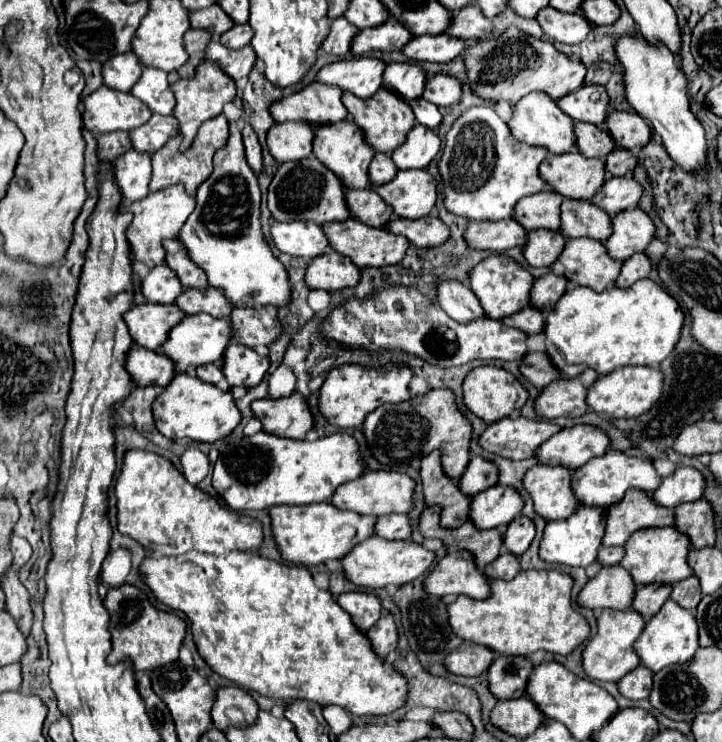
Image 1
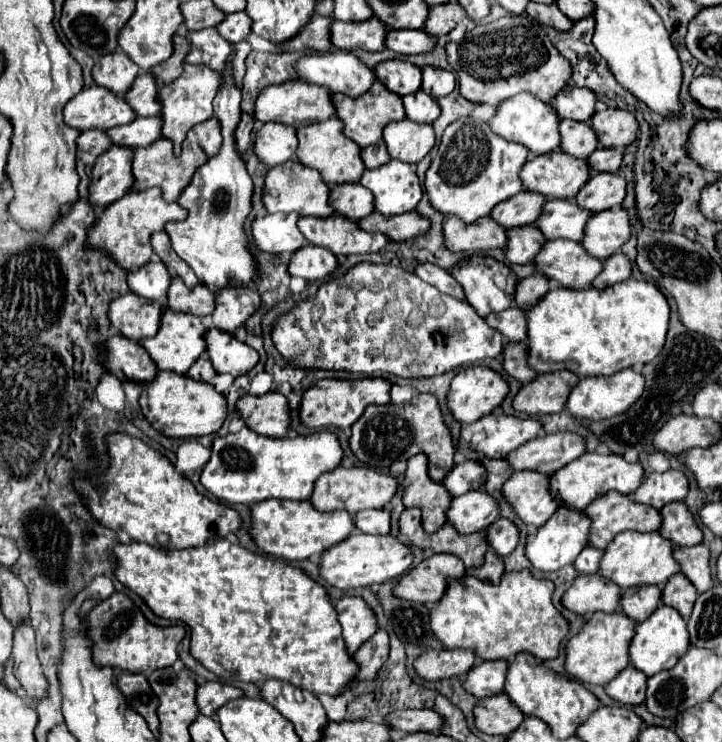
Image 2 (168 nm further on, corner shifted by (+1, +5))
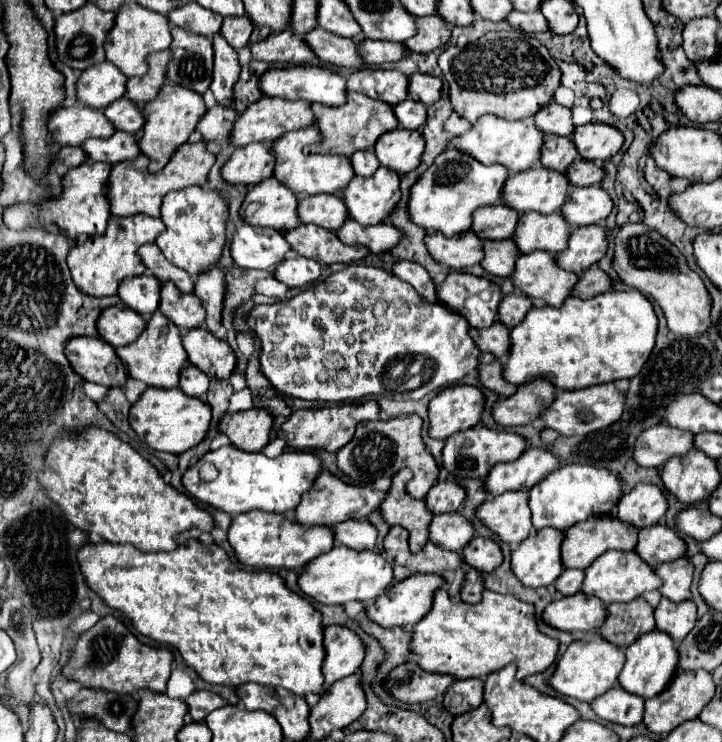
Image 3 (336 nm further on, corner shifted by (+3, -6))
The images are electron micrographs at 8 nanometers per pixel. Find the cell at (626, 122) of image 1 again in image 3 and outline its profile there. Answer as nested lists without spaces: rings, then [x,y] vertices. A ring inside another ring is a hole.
[[[583,124],[573,130],[573,144],[583,160],[605,162],[623,146],[623,134],[609,124]]]

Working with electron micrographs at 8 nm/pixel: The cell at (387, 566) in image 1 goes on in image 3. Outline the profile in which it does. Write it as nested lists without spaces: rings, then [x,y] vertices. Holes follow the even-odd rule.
[[[335,544],[329,552],[313,558],[303,568],[303,572],[299,574],[299,588],[321,604],[341,606],[349,600],[361,600],[361,602],[375,600],[381,592],[385,592],[389,588],[391,580],[393,580],[393,566],[385,560],[383,554],[379,554],[375,550],[357,552],[357,550],[349,550],[341,544]]]

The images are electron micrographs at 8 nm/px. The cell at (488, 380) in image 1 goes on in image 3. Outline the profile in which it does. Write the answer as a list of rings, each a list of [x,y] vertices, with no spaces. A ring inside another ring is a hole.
[[[457,384],[457,386],[449,386],[449,388],[441,390],[441,392],[429,402],[429,430],[427,430],[427,434],[429,434],[431,438],[437,438],[437,440],[447,440],[447,438],[449,438],[451,434],[455,434],[455,432],[473,428],[473,426],[481,420],[483,404],[485,404],[485,398],[483,398],[481,390],[475,388],[475,386]]]

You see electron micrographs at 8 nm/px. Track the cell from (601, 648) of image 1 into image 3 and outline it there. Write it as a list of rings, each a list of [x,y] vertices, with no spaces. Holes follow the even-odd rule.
[[[587,632],[579,640],[569,644],[565,654],[557,662],[555,672],[549,676],[547,686],[567,698],[591,702],[597,696],[601,696],[605,690],[615,686],[617,676],[623,668],[623,662],[625,662],[623,648],[613,648],[613,644],[605,644],[605,640],[597,640],[597,632]]]

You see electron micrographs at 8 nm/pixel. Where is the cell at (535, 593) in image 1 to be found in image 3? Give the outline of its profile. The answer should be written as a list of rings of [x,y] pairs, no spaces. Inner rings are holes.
[[[445,588],[435,590],[433,606],[415,624],[413,638],[411,638],[411,652],[419,658],[417,664],[421,664],[421,668],[425,672],[451,674],[455,678],[485,678],[489,672],[495,672],[497,668],[503,668],[513,662],[513,664],[517,664],[517,680],[523,680],[525,676],[545,672],[555,660],[557,646],[559,646],[557,640],[553,640],[537,630],[533,604],[527,604],[515,596],[497,594],[491,590],[485,590],[481,602],[477,602],[477,604],[465,604],[459,598],[449,600],[449,594],[445,592]]]

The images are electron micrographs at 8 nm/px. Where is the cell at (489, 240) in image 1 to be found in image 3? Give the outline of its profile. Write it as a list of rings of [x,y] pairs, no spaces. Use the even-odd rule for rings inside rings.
[[[469,230],[451,238],[441,236],[441,232],[427,232],[425,244],[427,244],[431,258],[437,264],[447,266],[451,270],[471,268],[473,264],[479,264],[483,256],[481,254],[483,242],[477,240],[477,236],[473,236],[473,232]]]

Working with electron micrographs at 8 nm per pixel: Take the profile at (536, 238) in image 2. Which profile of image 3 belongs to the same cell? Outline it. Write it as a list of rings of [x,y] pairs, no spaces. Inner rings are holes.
[[[489,240],[483,244],[485,258],[481,260],[481,268],[493,276],[511,276],[513,264],[521,252],[513,246],[513,240]]]

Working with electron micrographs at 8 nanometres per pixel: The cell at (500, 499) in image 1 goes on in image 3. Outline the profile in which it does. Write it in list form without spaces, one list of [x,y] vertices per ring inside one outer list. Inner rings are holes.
[[[441,514],[431,518],[429,542],[451,552],[461,552],[473,538],[473,532],[473,526],[461,514]]]

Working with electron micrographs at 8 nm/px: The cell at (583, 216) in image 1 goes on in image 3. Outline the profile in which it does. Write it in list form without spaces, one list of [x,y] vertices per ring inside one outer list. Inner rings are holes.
[[[525,212],[517,220],[513,242],[523,254],[529,254],[535,250],[557,254],[561,250],[549,248],[549,246],[565,246],[565,240],[569,240],[569,232],[571,228],[569,224],[565,224],[565,220],[561,220],[559,212],[553,212],[553,214]]]

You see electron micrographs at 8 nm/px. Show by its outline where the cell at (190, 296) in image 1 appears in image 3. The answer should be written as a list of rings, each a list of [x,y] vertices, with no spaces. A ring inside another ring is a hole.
[[[175,284],[161,286],[161,302],[159,310],[181,330],[193,330],[203,324],[205,308],[193,294],[183,294]]]

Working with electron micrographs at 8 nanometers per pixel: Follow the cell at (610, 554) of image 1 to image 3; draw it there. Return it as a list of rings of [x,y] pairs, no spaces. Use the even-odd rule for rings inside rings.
[[[563,570],[561,576],[553,582],[553,586],[563,596],[573,596],[577,594],[577,588],[581,588],[581,580],[583,580],[581,570]]]

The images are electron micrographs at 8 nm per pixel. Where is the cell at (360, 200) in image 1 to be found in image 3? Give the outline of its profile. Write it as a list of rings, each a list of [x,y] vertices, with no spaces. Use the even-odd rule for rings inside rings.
[[[305,196],[299,200],[297,206],[299,218],[303,224],[315,224],[325,230],[337,230],[341,228],[341,222],[345,222],[345,206],[341,204],[339,196]]]

